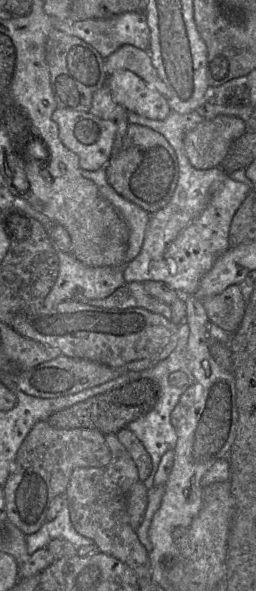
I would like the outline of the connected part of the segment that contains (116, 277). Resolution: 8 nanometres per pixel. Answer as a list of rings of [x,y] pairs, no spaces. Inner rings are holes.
[[[58,248],[57,255],[58,278],[44,300],[44,305],[48,308],[71,300],[74,296],[104,299],[126,283],[123,267],[90,267]]]

